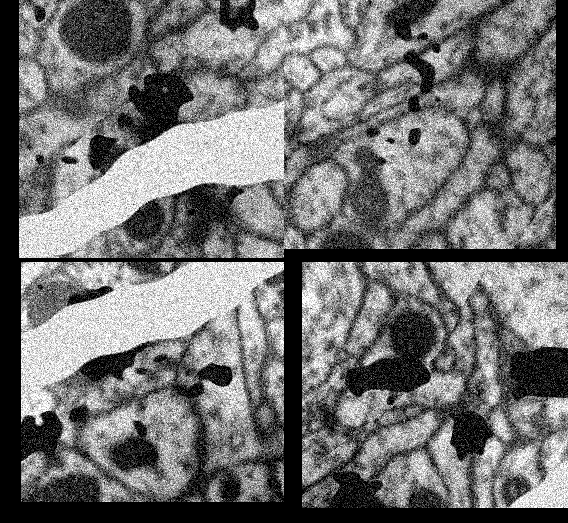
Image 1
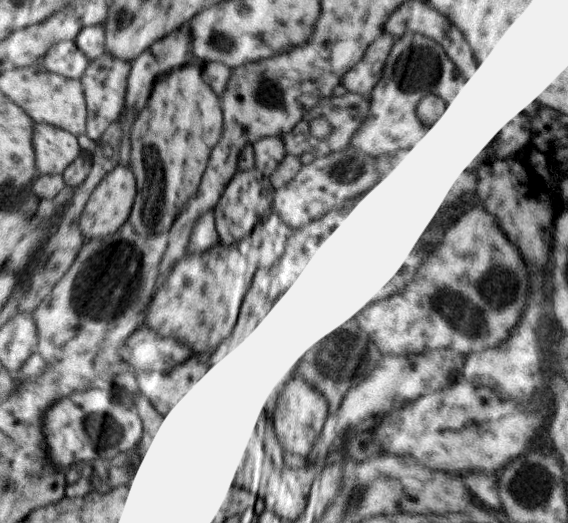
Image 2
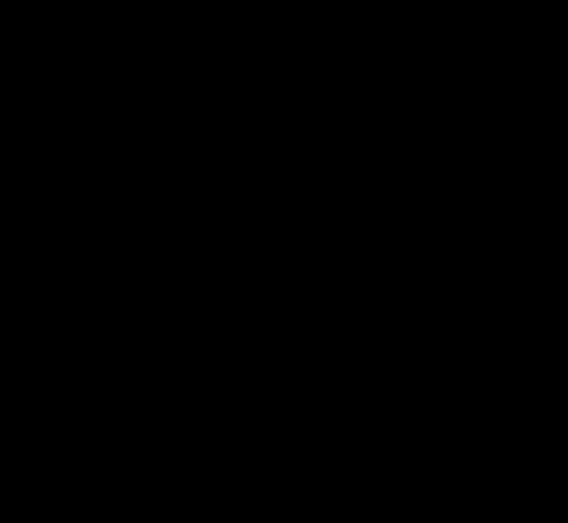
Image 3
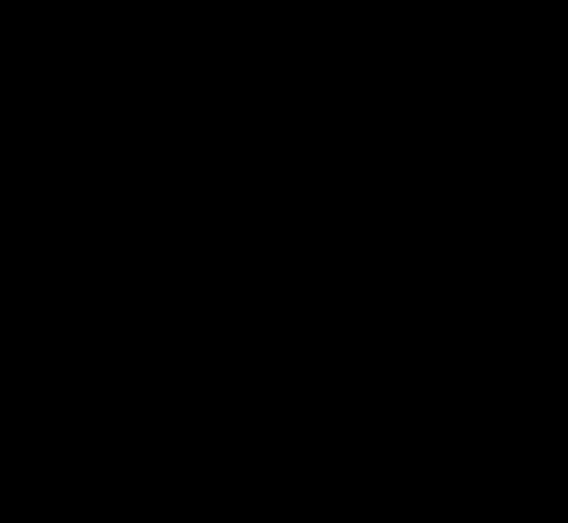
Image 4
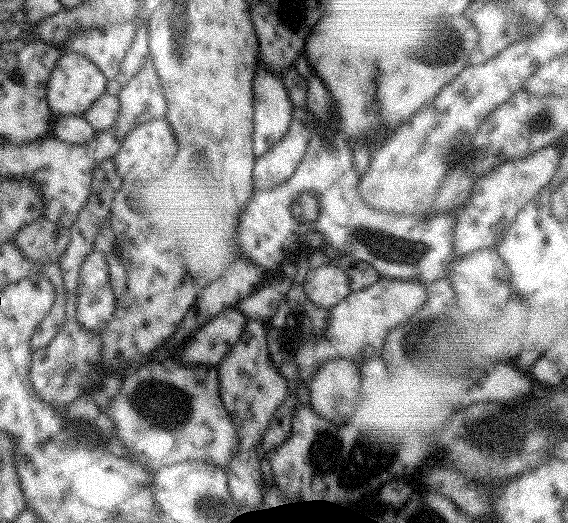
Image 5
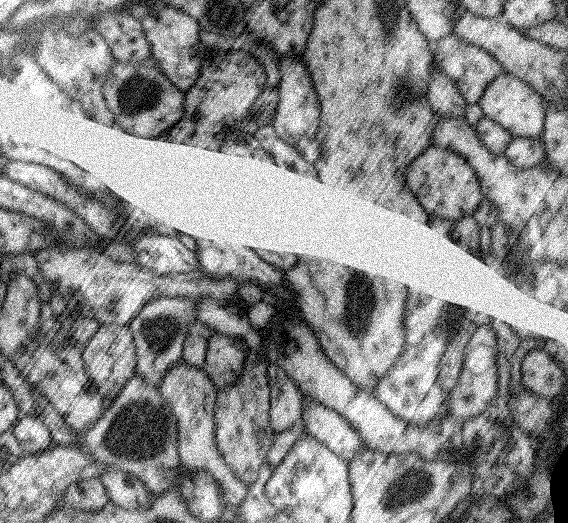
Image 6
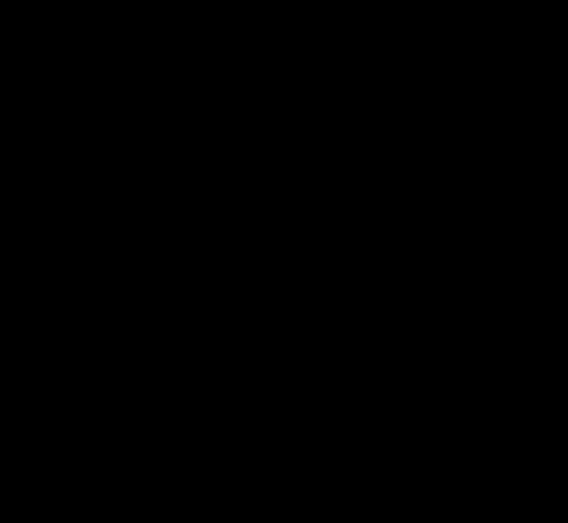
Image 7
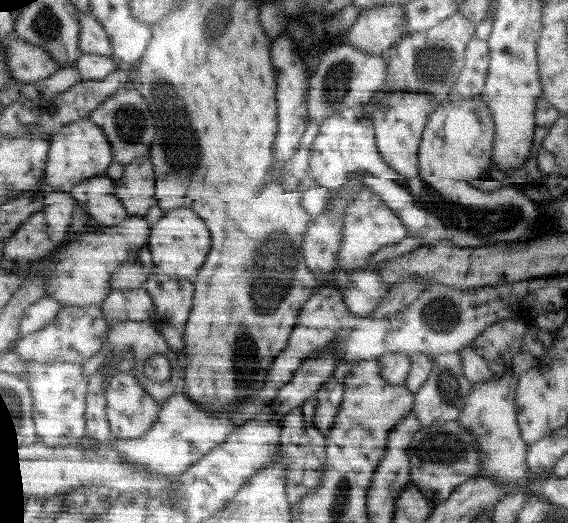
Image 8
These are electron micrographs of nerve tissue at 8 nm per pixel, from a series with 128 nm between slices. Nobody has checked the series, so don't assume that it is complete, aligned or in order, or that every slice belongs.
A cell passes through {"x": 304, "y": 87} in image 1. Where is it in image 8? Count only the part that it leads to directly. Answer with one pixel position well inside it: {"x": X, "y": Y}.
{"x": 29, "y": 63}

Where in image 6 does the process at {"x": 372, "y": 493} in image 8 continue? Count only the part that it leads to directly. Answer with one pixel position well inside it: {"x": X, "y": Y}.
{"x": 191, "y": 396}

